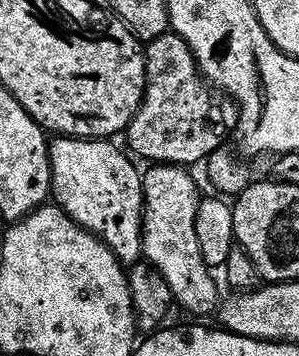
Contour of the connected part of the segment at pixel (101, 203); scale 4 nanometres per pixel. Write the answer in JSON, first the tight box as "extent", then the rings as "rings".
{"extent":[49,135,144,265],"rings":[[[89,135],[57,136],[49,142],[49,159],[52,165],[53,198],[62,211],[88,234],[107,244],[121,264],[133,265],[144,253],[143,176],[141,170],[125,152],[123,146],[107,139],[90,138]]]}

